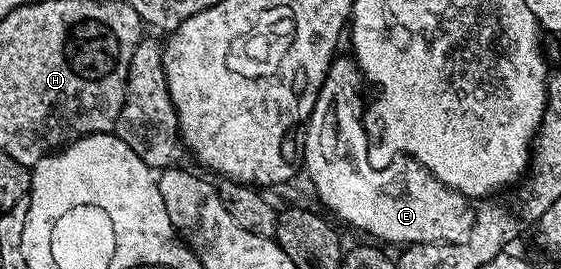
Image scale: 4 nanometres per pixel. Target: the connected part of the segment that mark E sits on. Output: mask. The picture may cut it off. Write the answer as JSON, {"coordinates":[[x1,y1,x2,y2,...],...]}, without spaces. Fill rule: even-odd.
{"coordinates":[[335,58,316,97,310,122,304,128,304,171,310,174,319,201,331,216,339,215,344,222,367,231,374,238,371,240,383,244,464,242,472,233,476,214,471,200,445,187,415,159,399,158,398,167,386,167,383,171,370,164,368,136,362,124,362,87,362,73,353,58]]}

